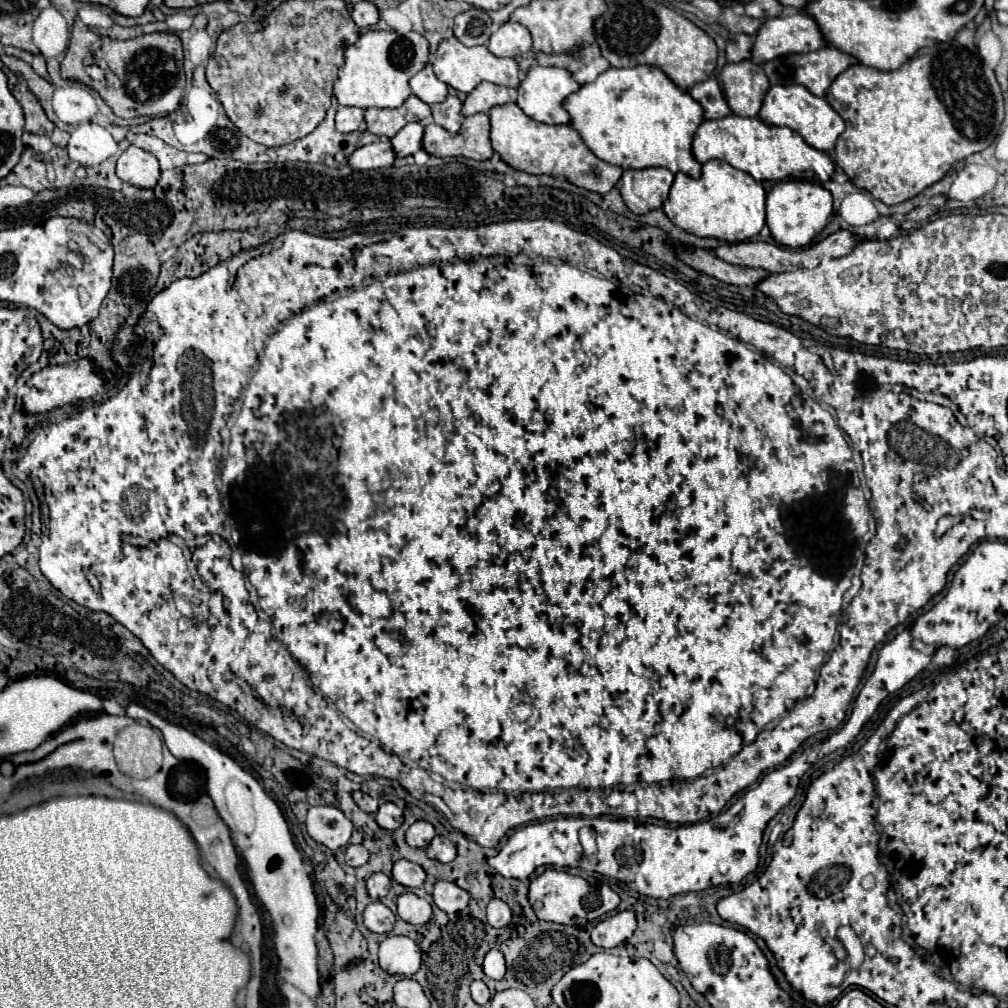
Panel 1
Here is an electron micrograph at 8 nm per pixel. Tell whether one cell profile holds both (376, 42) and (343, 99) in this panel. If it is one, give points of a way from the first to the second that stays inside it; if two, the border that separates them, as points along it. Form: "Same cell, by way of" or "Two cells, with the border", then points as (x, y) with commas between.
Same cell, by way of (342, 96)

